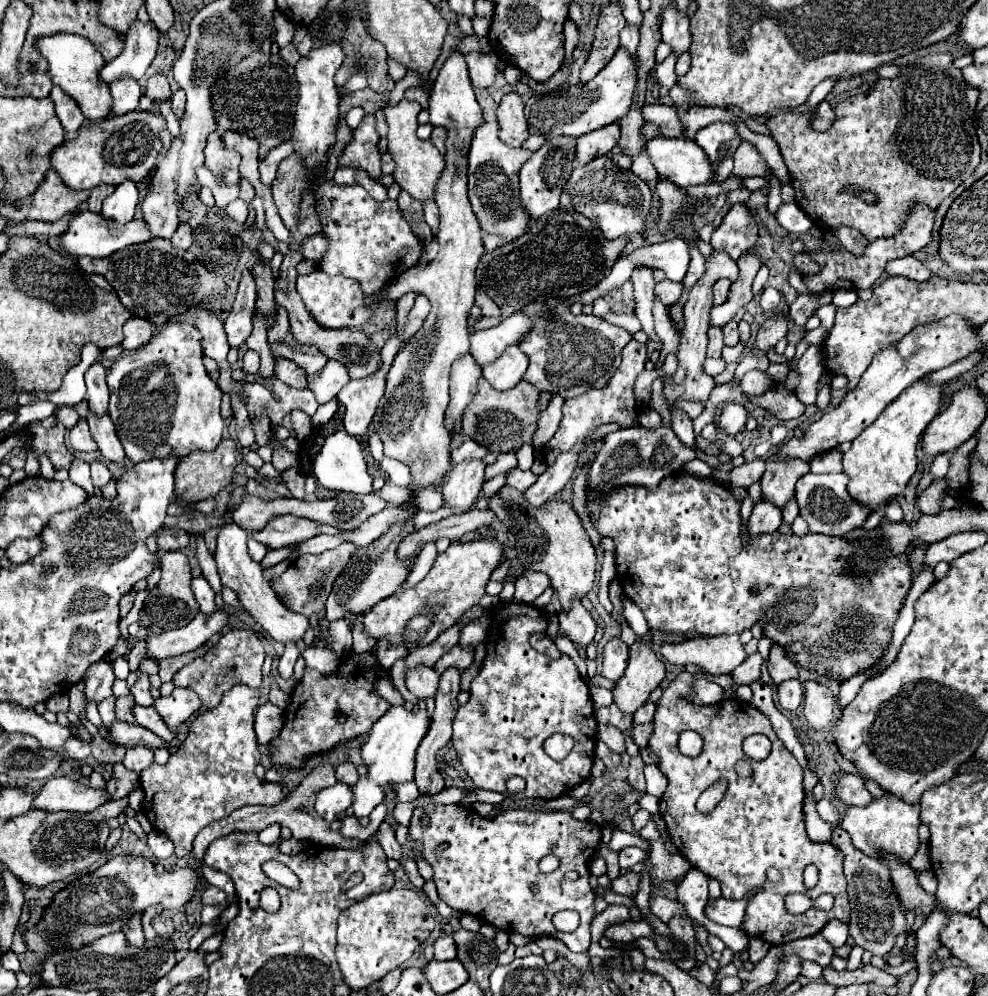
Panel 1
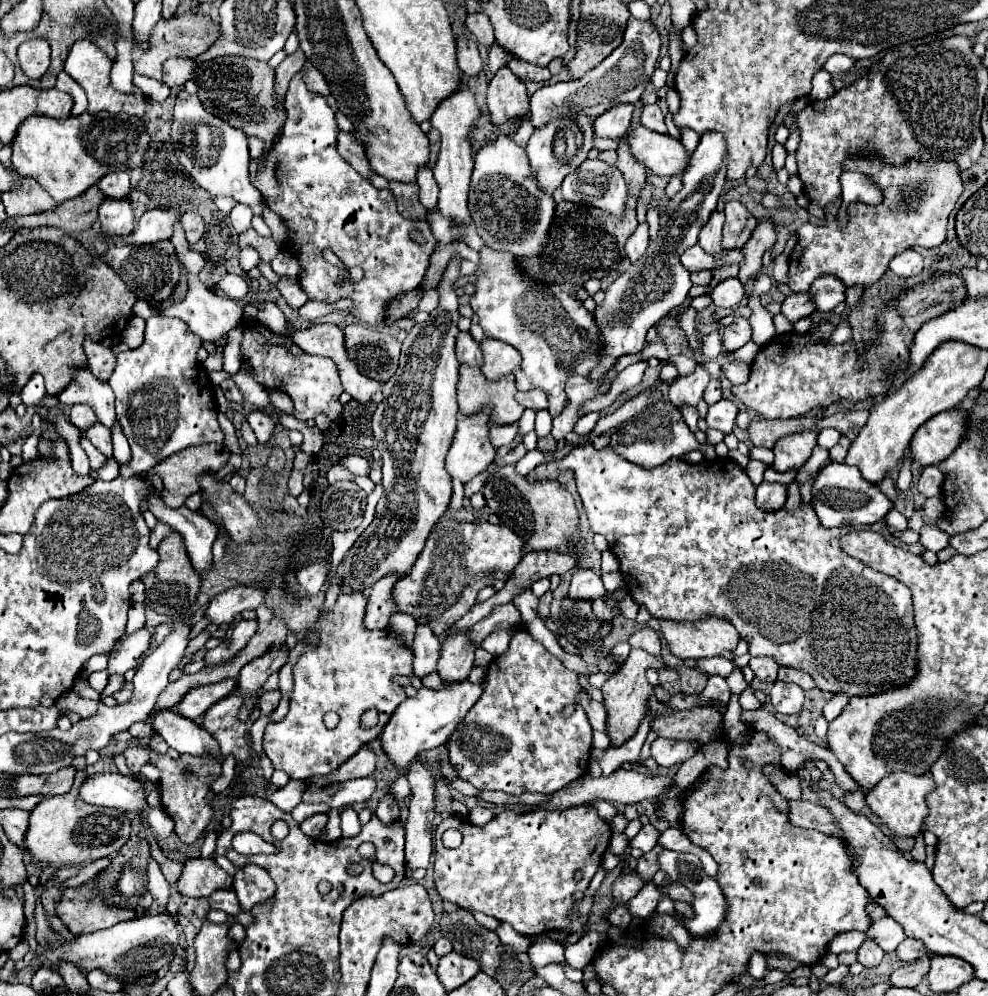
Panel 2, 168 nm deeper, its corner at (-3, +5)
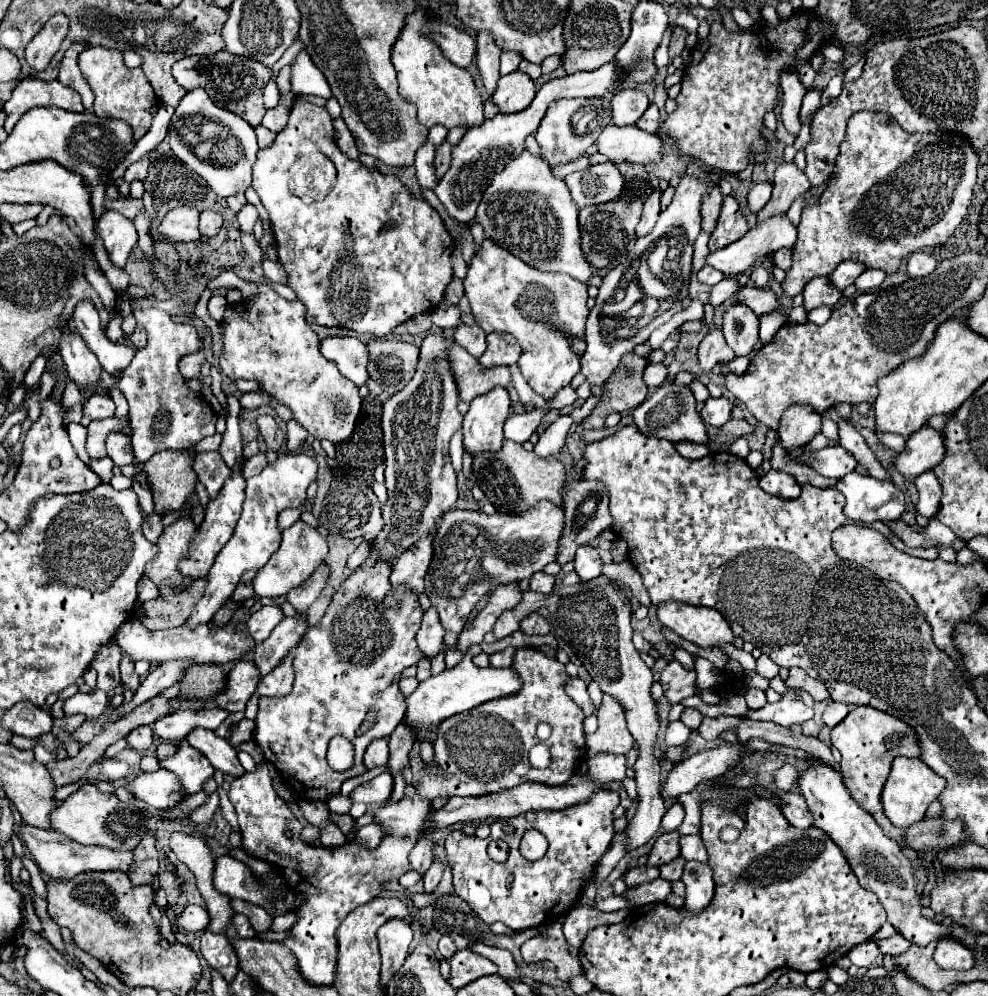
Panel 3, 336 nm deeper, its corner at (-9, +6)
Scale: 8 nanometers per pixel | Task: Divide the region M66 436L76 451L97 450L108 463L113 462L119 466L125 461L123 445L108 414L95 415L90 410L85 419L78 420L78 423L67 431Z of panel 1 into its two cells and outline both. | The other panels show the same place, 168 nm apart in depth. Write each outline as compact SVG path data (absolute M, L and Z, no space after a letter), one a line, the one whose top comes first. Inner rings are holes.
M90 410L85 420L88 422L90 432L98 445L97 451L103 455L103 459L108 463L113 462L121 466L126 455L112 418L108 414L95 415Z
M85 419L78 420L78 423L67 431L66 436L71 447L76 451L93 452L98 449L98 445L94 441L88 422Z

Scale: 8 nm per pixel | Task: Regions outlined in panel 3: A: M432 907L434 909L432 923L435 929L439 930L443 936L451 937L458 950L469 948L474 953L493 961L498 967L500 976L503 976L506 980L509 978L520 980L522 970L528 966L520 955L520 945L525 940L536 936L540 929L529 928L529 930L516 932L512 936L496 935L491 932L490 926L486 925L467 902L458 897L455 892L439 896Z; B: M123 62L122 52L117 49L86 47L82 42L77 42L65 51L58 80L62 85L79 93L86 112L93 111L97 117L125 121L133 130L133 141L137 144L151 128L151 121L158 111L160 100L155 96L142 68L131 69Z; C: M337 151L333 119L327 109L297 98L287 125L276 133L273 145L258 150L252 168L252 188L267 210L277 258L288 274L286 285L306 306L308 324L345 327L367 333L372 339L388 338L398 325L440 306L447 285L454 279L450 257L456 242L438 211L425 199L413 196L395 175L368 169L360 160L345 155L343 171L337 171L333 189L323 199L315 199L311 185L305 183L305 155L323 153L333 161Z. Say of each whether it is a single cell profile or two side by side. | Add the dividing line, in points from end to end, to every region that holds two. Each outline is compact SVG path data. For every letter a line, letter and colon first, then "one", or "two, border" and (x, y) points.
A: two, border (468, 947), (473, 943), (486, 943), (506, 949), (512, 954), (521, 971)
B: two, border (86, 47), (78, 55), (77, 63), (80, 73), (92, 90), (93, 110)
C: one

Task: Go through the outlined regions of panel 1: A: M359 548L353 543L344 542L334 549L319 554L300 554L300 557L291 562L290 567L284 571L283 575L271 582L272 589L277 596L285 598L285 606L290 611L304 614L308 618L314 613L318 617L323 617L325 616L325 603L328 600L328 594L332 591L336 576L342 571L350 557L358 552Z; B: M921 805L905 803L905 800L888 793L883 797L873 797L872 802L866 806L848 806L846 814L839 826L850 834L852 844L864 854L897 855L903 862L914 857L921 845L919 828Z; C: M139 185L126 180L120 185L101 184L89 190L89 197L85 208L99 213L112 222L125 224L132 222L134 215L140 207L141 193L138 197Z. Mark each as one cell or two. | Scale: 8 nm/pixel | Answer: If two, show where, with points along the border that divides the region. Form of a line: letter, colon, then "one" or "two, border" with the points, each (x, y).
A: one
B: one
C: two, border (115, 186), (102, 202), (99, 213)

